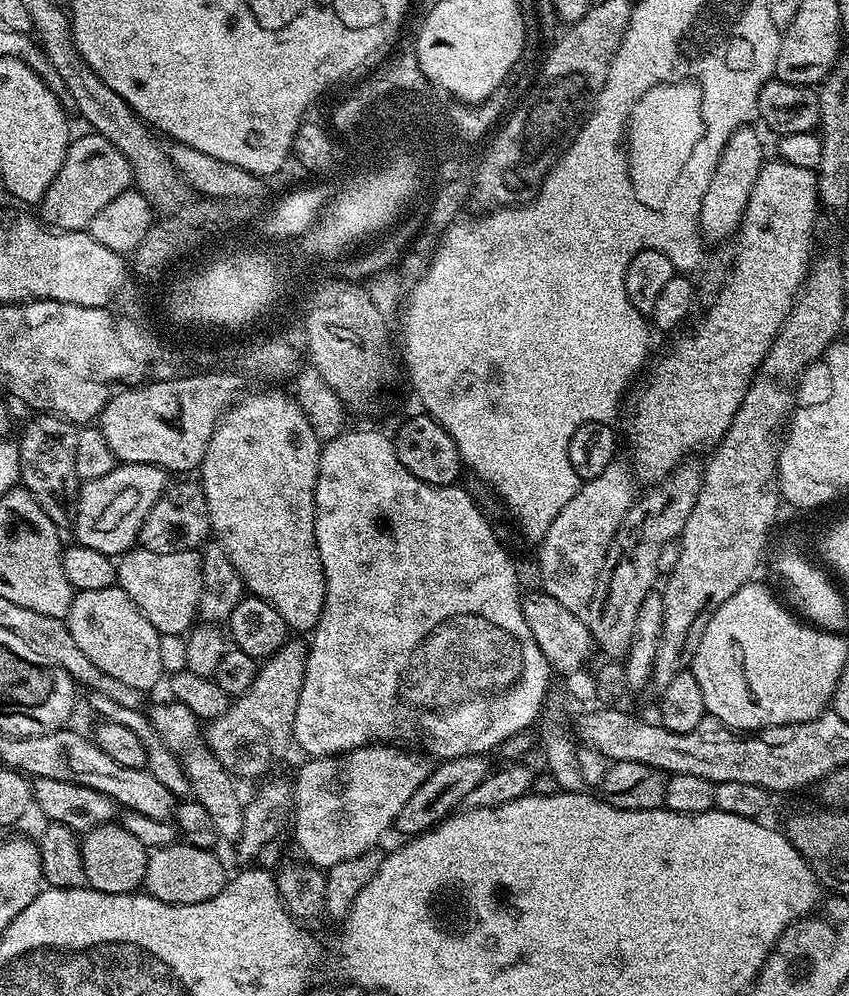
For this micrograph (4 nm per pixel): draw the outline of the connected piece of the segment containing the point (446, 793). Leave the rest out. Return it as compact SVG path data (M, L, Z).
M483 755L459 756L437 763L422 786L410 795L410 800L398 812L394 823L395 831L400 831L404 838L419 836L421 832L436 827L441 820L453 815L467 801L470 790L474 790L474 786L478 786L478 782L488 776L490 765L484 760L487 759Z

